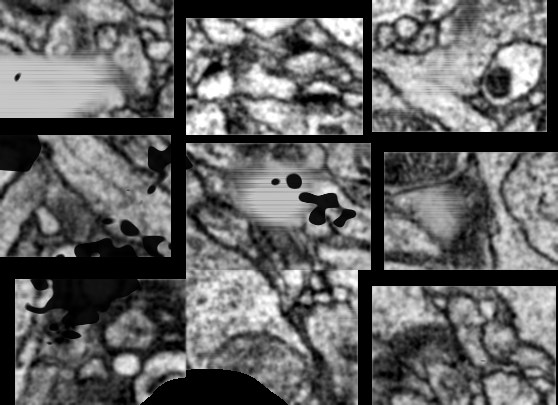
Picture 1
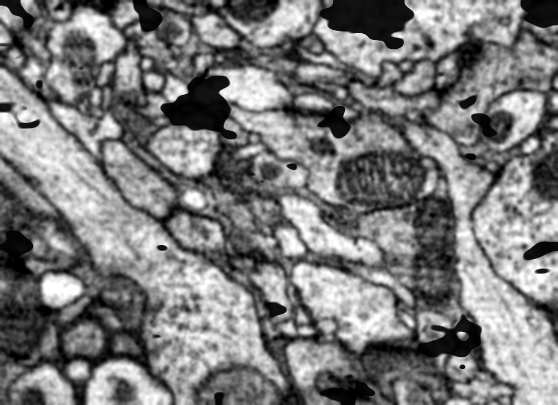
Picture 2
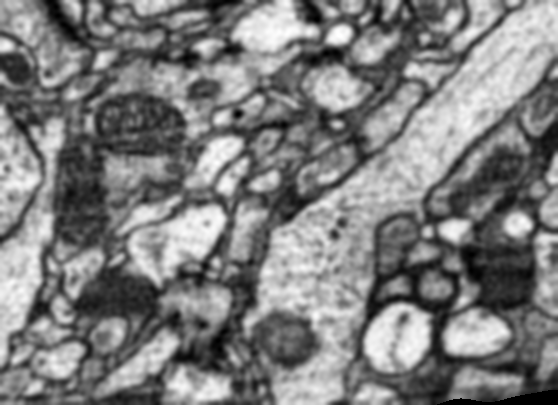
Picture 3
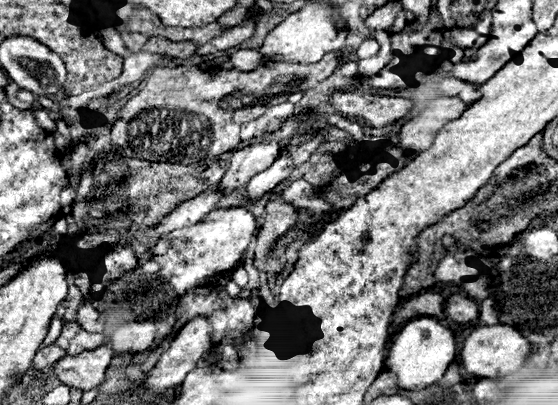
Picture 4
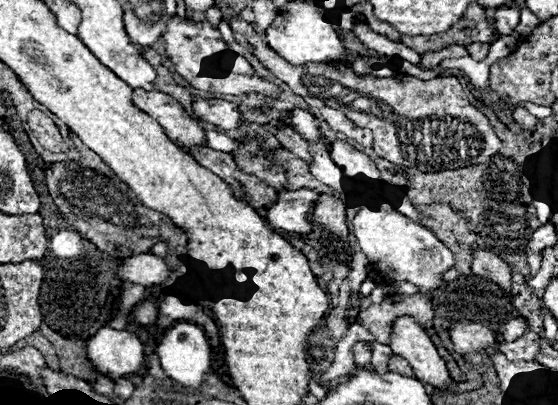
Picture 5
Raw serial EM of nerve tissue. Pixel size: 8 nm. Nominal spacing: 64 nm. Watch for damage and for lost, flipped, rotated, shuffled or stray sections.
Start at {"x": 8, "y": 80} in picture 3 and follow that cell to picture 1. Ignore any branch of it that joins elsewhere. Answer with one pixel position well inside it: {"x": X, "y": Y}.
{"x": 517, "y": 69}

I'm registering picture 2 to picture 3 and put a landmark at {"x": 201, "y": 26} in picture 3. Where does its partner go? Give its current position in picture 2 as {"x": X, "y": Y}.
{"x": 315, "y": 83}

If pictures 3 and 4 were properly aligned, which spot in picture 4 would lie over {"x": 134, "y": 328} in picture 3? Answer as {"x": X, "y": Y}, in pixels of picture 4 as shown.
{"x": 156, "y": 337}

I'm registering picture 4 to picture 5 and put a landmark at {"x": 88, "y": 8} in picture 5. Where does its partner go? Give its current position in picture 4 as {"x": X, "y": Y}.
{"x": 526, "y": 7}

